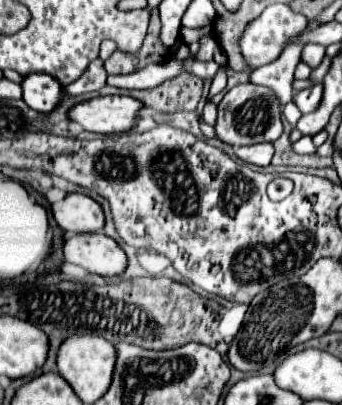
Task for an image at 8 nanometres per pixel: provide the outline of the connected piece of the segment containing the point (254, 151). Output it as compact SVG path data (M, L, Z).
M254 144L254 146L236 148L236 156L240 160L256 164L256 166L268 166L274 156L274 146L272 144Z

